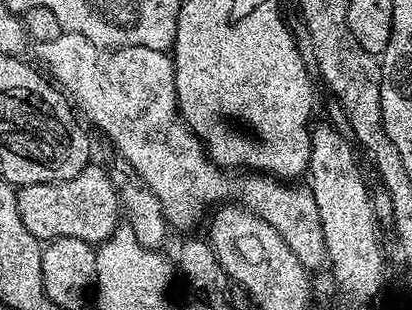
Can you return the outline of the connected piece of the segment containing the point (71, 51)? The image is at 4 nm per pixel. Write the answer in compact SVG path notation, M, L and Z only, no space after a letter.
M63 31L58 35L58 39L50 39L50 43L39 43L35 48L36 57L41 61L39 64L46 70L47 76L67 94L71 104L79 110L82 117L84 112L83 120L93 130L101 129L108 136L109 143L120 152L117 153L119 160L128 161L130 167L134 167L141 183L156 197L164 218L173 230L192 229L200 220L203 222L209 212L208 205L216 207L221 203L237 201L251 209L254 215L270 223L274 231L278 231L278 235L286 239L286 247L290 247L290 251L298 255L305 269L315 271L319 265L325 264L328 252L322 235L318 203L314 203L312 190L304 183L289 183L279 177L255 171L232 172L212 162L208 158L208 150L196 138L196 132L180 118L176 106L174 67L167 52L154 51L151 47L103 49L100 45L90 43L90 39L82 35Z

